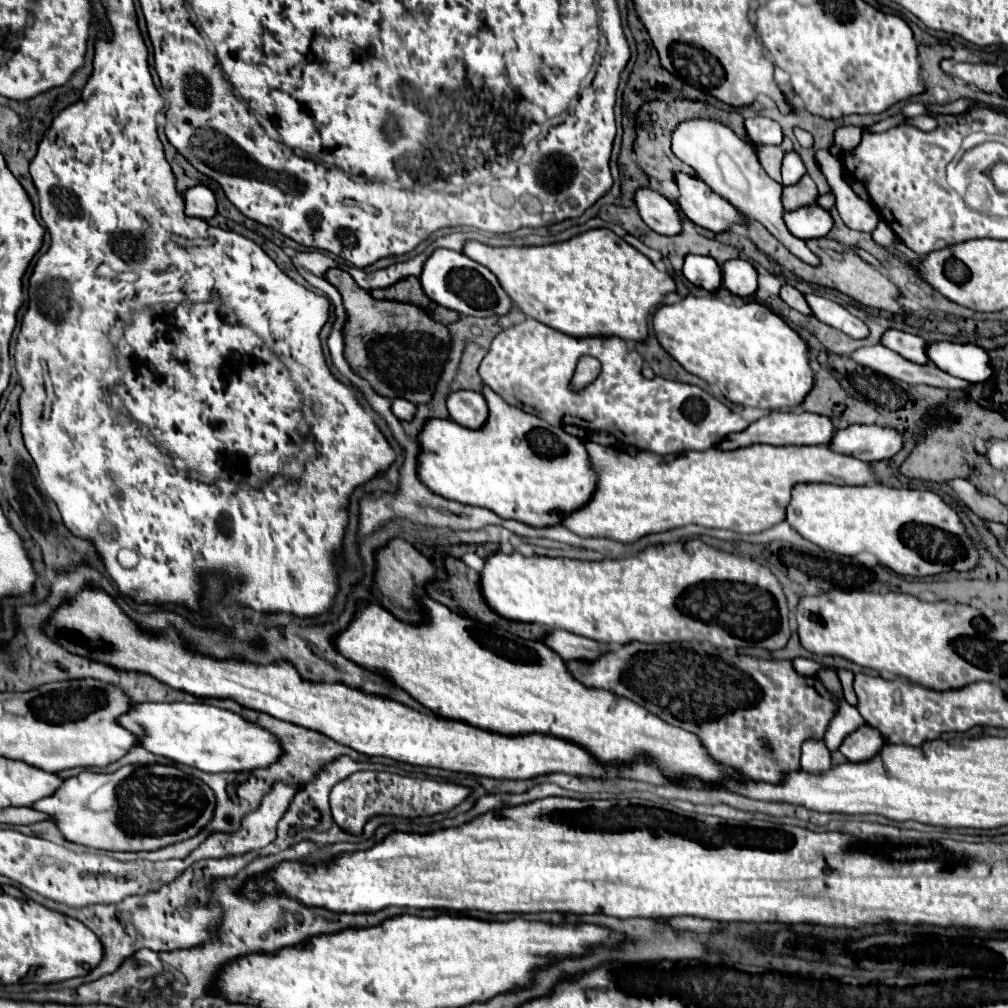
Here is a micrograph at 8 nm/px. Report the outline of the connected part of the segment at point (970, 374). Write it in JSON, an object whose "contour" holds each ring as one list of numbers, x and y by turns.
{"contour":[[932,343,928,345,928,357,948,375,966,379,970,383,984,383,992,377,988,353,972,343]]}

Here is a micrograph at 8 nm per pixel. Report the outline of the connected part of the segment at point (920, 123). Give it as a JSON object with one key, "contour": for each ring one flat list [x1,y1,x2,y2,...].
{"contour":[[921,115,915,118,907,118,906,123,918,127,918,129,928,132,932,131,937,127,935,119,928,117,928,115]]}

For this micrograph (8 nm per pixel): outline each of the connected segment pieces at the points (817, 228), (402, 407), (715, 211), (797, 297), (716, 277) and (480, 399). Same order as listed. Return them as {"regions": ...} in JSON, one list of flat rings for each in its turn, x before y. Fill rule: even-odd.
{"regions":[[[816,203,794,211,784,211,784,223,794,237,804,241,814,237,826,237,828,231,832,229,830,213]],[[394,399,392,411,394,411,394,415,396,415,400,421,410,421,410,419,414,417,414,413,416,413,416,405,408,403,406,399]],[[676,175,680,189,680,209,696,225,714,233,728,231,734,225,746,225,748,217,740,215,724,197,716,195,702,179,690,175]],[[784,285,784,287,780,289,780,297,782,297,782,301,788,303,792,309,796,309,796,311,800,311,800,313,804,313,804,315,812,315,812,309,810,309,810,305,806,303,804,295,802,295,798,289,794,289,792,285]],[[688,255,684,259,684,269,682,269,684,277,696,285,702,287,710,293,716,293,720,283,722,283,722,271,720,265,716,263,716,259,712,257,704,257,704,255]],[[454,391,448,397,450,419,468,429,480,429,488,419,488,405,482,393]]]}

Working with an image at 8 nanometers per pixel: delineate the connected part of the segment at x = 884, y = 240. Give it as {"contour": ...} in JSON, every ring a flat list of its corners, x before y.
{"contour":[[880,221,878,225,876,225,876,229,872,231,872,237,874,237,874,241,878,243,878,245,882,245,882,247,892,247,894,245,894,233,892,233,892,229,884,223,884,221]]}

